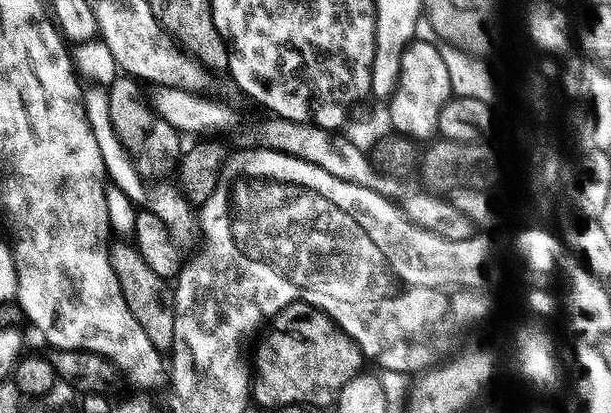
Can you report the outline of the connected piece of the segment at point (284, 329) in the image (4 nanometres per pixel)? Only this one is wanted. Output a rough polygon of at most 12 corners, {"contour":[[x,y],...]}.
{"contour":[[291,302],[250,364],[270,396],[324,396],[362,355],[337,319]]}

